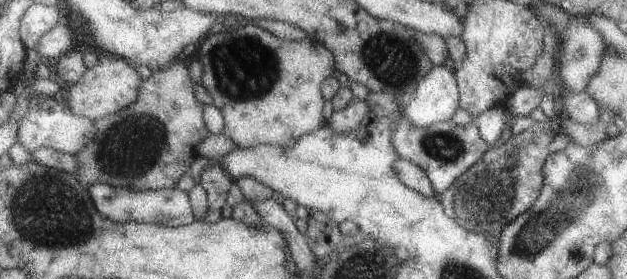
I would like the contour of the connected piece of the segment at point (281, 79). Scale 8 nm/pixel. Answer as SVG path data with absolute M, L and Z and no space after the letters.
M247 25L241 29L227 29L223 33L211 34L193 55L204 67L201 85L209 89L214 105L224 115L224 134L231 137L238 146L251 148L266 144L293 148L302 138L319 131L327 123L327 101L323 95L323 85L327 77L335 75L338 65L335 53L315 38L301 42L287 41L275 37L259 25Z

